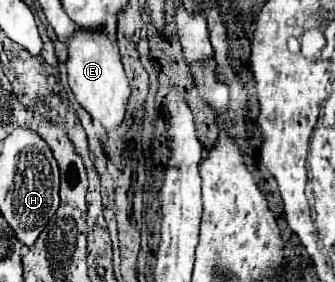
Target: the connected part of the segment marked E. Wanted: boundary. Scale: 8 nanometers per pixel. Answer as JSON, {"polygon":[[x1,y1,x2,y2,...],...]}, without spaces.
{"polygon":[[77,29,77,35,73,35,69,43,69,87,75,93,79,105,105,129,115,131,123,125,127,101,131,95,131,85,127,81,127,75,123,71,123,63,119,57,119,51,111,45,105,31,81,31]]}

